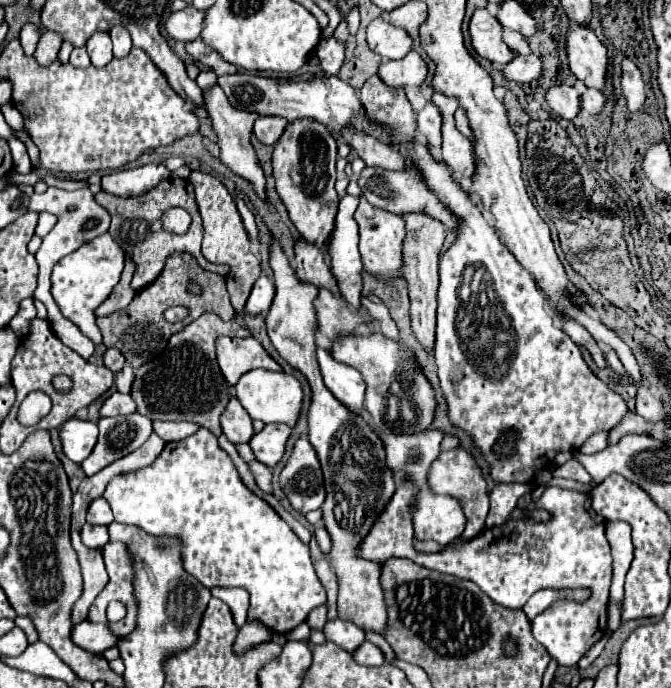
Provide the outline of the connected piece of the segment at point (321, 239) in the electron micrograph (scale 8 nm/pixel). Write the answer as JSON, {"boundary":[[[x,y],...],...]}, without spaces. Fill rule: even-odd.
{"boundary":[[[300,118],[290,122],[274,146],[274,178],[276,190],[290,214],[290,220],[298,232],[322,250],[328,250],[328,238],[334,230],[334,216],[338,210],[338,194],[334,190],[336,182],[336,140],[328,126],[312,120]]]}

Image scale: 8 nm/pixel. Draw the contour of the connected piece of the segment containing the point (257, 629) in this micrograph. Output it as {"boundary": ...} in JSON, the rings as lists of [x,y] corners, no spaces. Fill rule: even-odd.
{"boundary":[[[245,622],[240,628],[234,642],[234,651],[237,655],[248,652],[252,646],[264,644],[272,639],[272,631],[259,622]]]}

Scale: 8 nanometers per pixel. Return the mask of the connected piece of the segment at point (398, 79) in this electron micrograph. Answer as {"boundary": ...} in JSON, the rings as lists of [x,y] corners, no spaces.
{"boundary":[[[410,52],[408,58],[402,60],[384,60],[378,70],[378,76],[394,88],[404,88],[410,84],[420,86],[426,80],[426,74],[428,66],[418,52]]]}

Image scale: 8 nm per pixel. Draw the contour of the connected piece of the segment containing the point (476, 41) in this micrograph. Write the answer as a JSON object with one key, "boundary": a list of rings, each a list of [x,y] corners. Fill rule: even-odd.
{"boundary":[[[476,10],[470,22],[472,46],[482,58],[488,58],[494,66],[506,66],[514,54],[502,40],[502,26],[500,22],[488,14],[488,10]]]}

